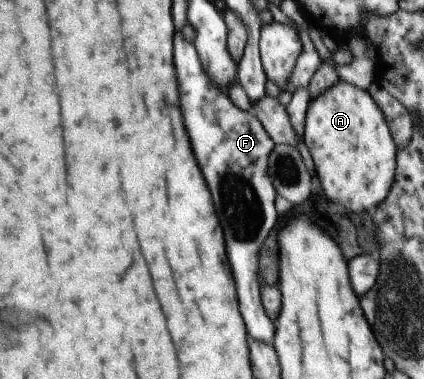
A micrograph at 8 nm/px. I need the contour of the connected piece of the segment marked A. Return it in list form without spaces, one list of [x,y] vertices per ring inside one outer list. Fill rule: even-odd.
[[[338,80],[324,92],[309,99],[303,124],[303,143],[313,160],[314,172],[319,178],[323,193],[330,200],[340,202],[346,210],[364,210],[364,213],[368,214],[368,208],[376,206],[388,194],[395,171],[397,148],[380,107],[367,90]]]

